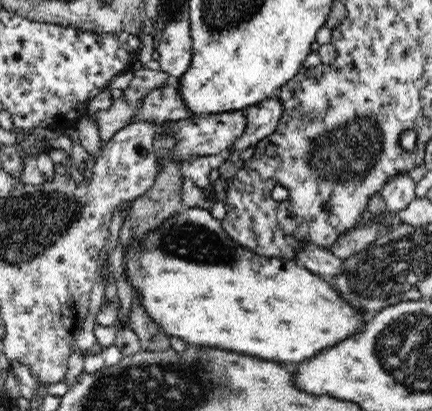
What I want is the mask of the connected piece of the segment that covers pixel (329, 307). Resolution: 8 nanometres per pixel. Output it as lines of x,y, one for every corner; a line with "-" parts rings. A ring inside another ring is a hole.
188,208
185,212
177,213
176,215
170,216
168,219
165,219
156,229
152,229
152,231
142,239
135,239
131,241
129,244
129,248
127,248
126,253
124,254
125,258
125,268
124,273
127,277
127,282
132,286
134,290
134,294
138,296
138,301
143,305
144,310
147,311
149,318
153,319
153,322
157,322
159,328
169,336
179,336
181,340
184,340
186,343
191,346
209,346
209,348
219,348
219,350
227,350
227,352
239,352
239,354
249,354
249,356
259,356
259,358
265,358
265,360
279,360
279,362
303,362
303,360
307,360
307,358
311,358
311,356
315,356
317,352
321,352
323,348
330,347
331,345
337,344
340,340
346,339
348,336
353,336
361,327
363,323
366,323
369,320
364,320
364,312
360,310
355,310
344,298
339,296
339,292
334,289
334,286
331,286
326,279
323,280
321,275
317,275
310,270
307,270
305,267
296,263
293,258
291,259
282,259
279,257
262,257
255,254
252,250
241,246
239,243
235,242
235,240
231,240
225,229
223,229
221,220
214,218
211,215
209,208

